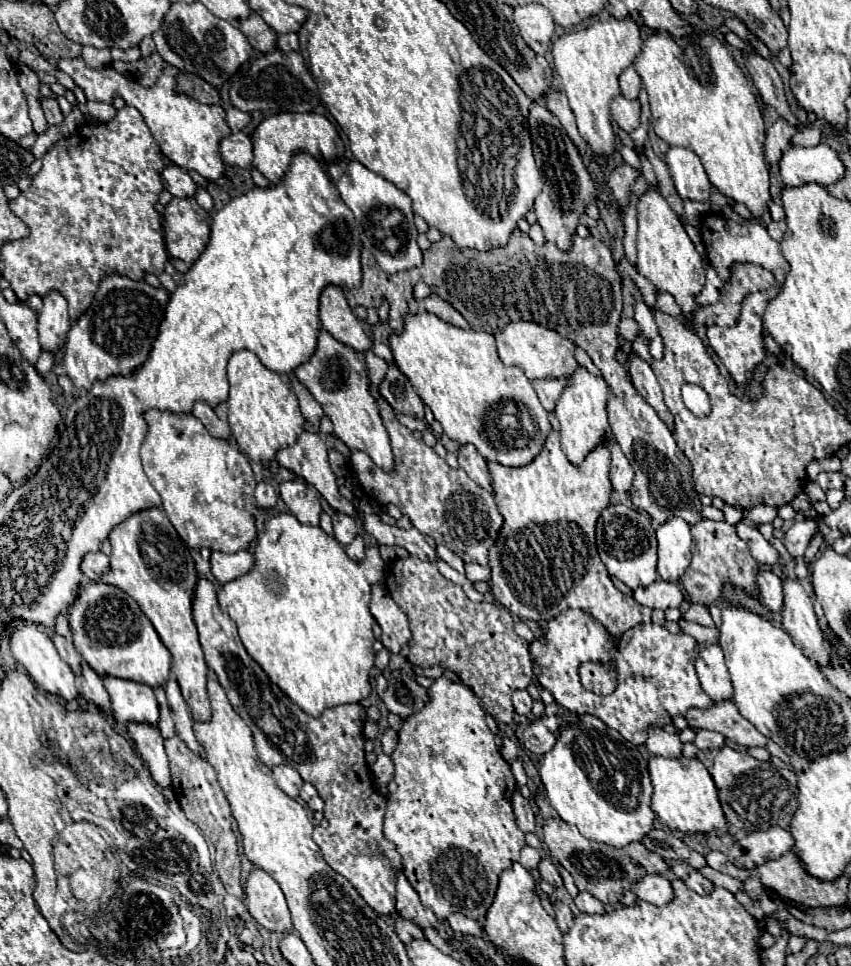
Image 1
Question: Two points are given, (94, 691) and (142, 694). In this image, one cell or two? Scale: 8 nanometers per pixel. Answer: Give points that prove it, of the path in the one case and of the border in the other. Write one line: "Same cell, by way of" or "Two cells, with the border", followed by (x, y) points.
Two cells, with the border (102, 676), (103, 685), (105, 686), (105, 689), (107, 690), (107, 693), (109, 694), (112, 703), (112, 712), (110, 714)

